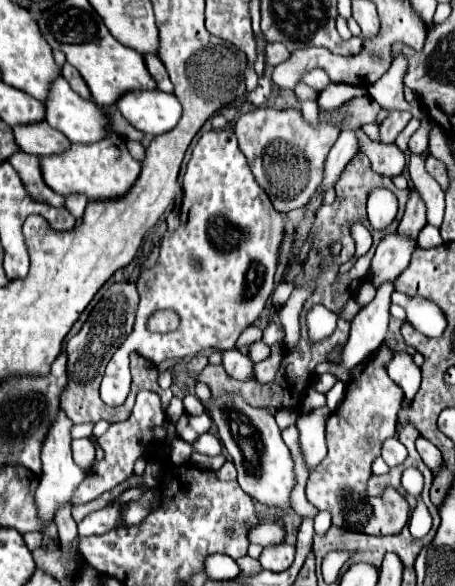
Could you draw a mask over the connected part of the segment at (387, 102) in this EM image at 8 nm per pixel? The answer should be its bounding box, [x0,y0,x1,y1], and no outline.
[368,55,426,120]

